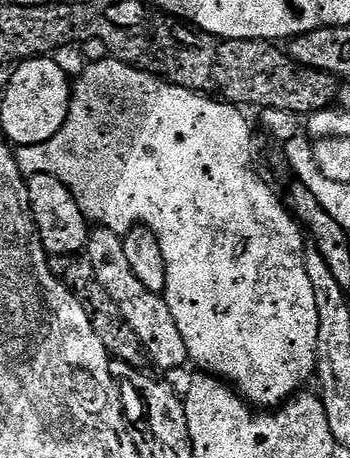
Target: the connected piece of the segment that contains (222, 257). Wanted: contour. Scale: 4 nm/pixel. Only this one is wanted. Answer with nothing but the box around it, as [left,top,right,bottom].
[16,58,320,406]

